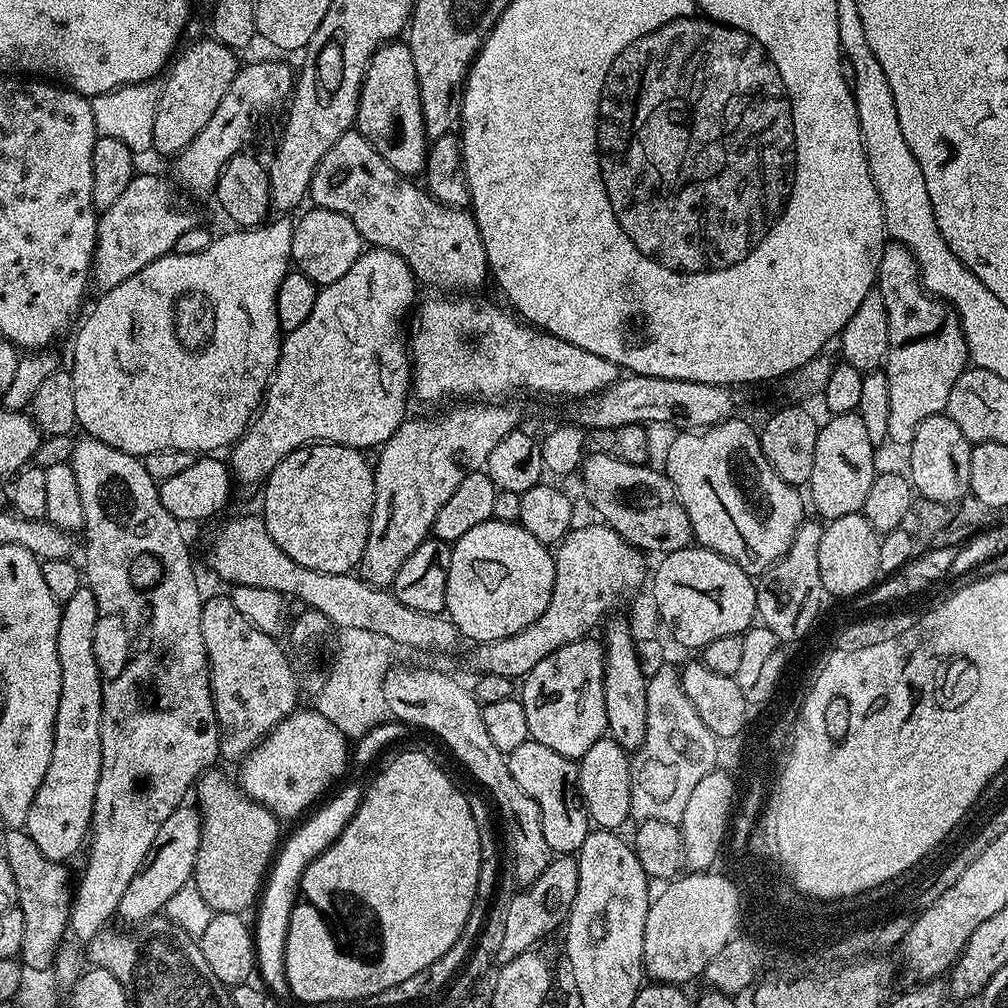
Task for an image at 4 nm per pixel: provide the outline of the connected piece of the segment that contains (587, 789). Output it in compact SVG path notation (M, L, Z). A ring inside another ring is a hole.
M611 738L594 742L594 746L590 746L590 750L580 757L576 777L589 821L596 828L623 829L631 817L631 763L629 753L621 744Z

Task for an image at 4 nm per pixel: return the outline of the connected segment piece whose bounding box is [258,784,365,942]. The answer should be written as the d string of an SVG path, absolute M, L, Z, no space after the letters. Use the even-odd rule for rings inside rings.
M348 784L337 796L329 795L303 821L305 824L289 840L287 837L283 841L282 847L274 857L274 863L266 877L262 895L258 900L261 920L260 932L258 928L258 936L261 941L263 941L262 939L276 940L276 942L283 941L284 935L288 932L288 923L290 922L292 908L298 902L302 874L310 866L310 862L314 862L314 858L318 858L318 854L326 851L340 837L342 830L350 822L350 818L354 818L361 800L364 799L364 793L365 789L363 787L359 788L356 784Z

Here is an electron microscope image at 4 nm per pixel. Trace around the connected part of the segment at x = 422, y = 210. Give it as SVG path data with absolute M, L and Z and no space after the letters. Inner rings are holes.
M353 130L342 134L342 138L338 138L338 142L334 142L334 146L324 155L322 162L318 162L308 196L317 208L346 214L350 222L354 222L365 245L389 248L391 252L398 253L408 263L413 274L418 273L421 285L428 284L448 294L475 291L485 280L487 282L489 271L484 243L471 211L439 204L416 183L415 179L402 176L398 170L394 170L394 166L390 166L390 162L386 162L386 158L382 158L374 146L370 146L370 142L359 130Z

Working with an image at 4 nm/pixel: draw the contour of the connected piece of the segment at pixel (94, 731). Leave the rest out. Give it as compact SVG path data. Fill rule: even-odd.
M81 586L78 594L70 597L70 602L66 602L60 609L60 621L58 622L58 662L62 670L62 690L58 698L58 714L56 715L56 725L54 726L54 746L52 747L52 757L50 758L50 766L46 770L46 778L42 778L42 786L38 786L38 794L34 794L34 802L30 806L30 814L28 815L28 823L26 831L30 838L34 838L34 846L38 846L38 850L42 850L42 854L51 860L61 862L67 861L67 856L72 856L76 851L81 851L82 845L86 840L86 833L89 831L92 823L92 796L96 792L98 786L98 778L100 777L100 719L102 718L102 682L100 681L100 667L96 661L94 654L94 626L98 618L98 606L96 599L91 590L87 586Z

